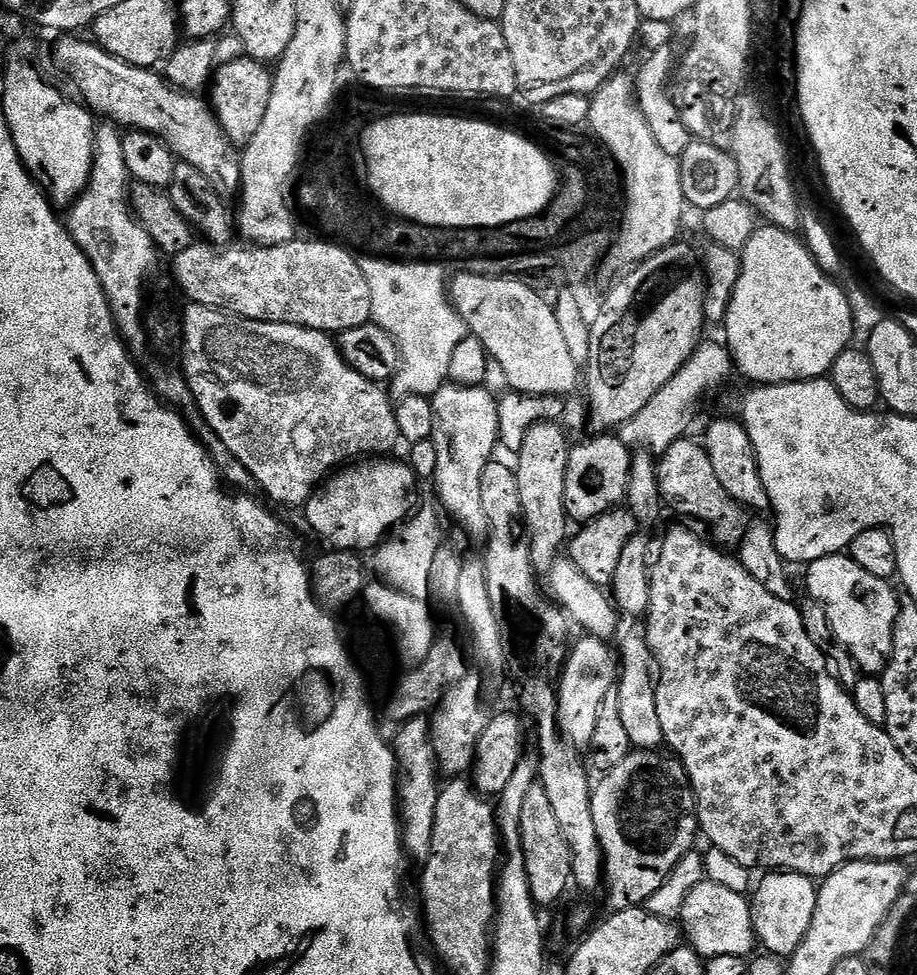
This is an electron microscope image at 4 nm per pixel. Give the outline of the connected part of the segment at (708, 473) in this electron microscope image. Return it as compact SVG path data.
M685 438L674 442L670 450L659 453L656 464L656 485L660 487L660 499L681 516L681 521L694 526L694 530L710 544L721 550L736 550L740 547L746 529L745 509L722 486L716 477L710 454L703 443Z

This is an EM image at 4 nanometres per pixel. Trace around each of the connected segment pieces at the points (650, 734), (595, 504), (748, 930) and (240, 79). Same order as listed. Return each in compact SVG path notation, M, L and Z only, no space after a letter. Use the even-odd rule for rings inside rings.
M624 618L616 625L615 647L618 649L618 679L614 691L618 694L618 710L622 713L622 723L626 725L626 735L633 749L641 752L655 752L665 747L662 722L658 719L658 698L656 697L656 678L652 657L646 643L646 628L639 619Z
M596 434L593 440L584 440L573 447L568 453L566 466L565 510L569 521L587 522L597 520L604 512L619 509L625 503L628 495L628 479L632 473L633 453L620 441L616 434Z
M705 878L701 884L694 886L682 902L678 924L684 927L687 943L702 958L713 956L753 955L752 947L757 947L756 931L752 921L752 905L747 895L735 892L728 884L719 884L712 878ZM752 952L752 953L751 953Z
M251 58L243 59L232 60L229 64L221 63L210 81L210 107L224 133L236 146L247 145L254 138L258 126L262 126L262 118L266 118L266 106L270 106L272 93L273 73L269 65Z

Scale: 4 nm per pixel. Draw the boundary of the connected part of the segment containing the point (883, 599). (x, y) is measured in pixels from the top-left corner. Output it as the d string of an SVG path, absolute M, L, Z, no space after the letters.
M837 554L818 558L807 565L808 592L811 599L826 610L826 618L836 635L836 642L857 664L864 674L883 673L892 655L894 626L899 612L899 601L889 581L874 578L867 570L862 570L847 554Z

